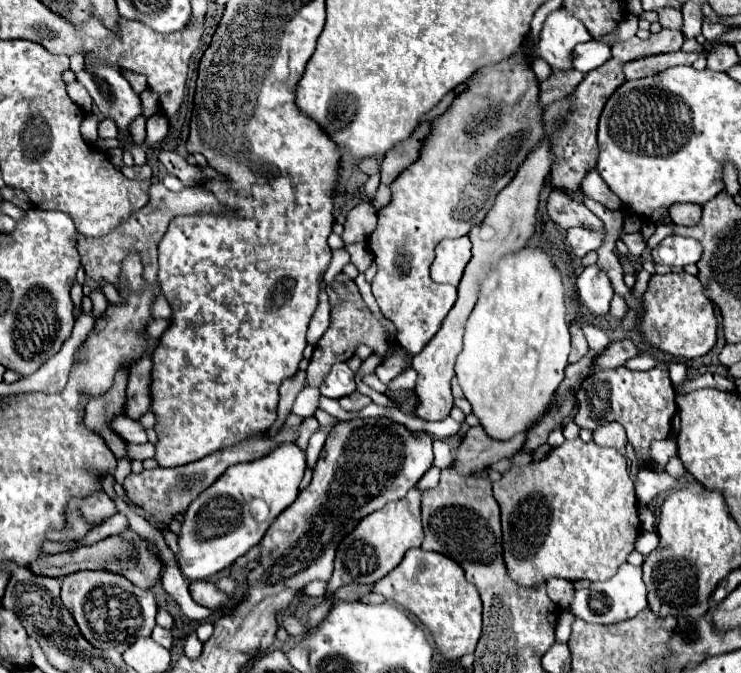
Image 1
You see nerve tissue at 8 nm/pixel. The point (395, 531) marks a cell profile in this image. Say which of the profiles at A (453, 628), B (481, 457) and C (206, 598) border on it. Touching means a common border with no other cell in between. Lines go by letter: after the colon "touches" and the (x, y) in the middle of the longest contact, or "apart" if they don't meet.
A: touches (397, 564)
B: apart
C: apart

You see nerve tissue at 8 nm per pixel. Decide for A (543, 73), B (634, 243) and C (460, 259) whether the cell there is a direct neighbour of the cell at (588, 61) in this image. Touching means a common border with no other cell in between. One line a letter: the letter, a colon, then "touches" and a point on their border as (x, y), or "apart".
A: apart
B: apart
C: apart

